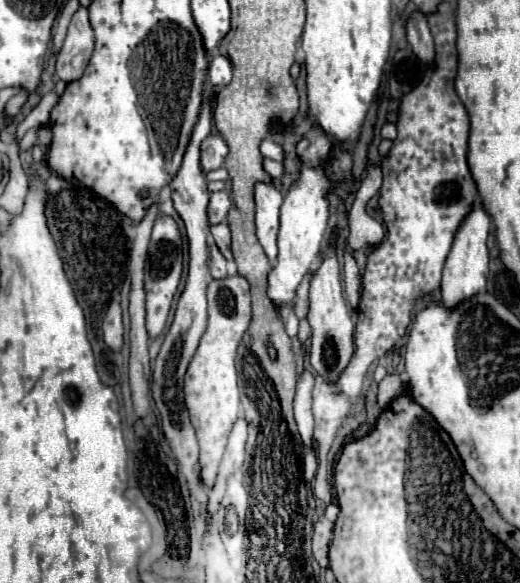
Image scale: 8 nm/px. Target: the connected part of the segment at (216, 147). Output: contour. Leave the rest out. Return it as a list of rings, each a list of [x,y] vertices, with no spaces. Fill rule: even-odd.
[[[209,135],[201,145],[201,167],[203,171],[211,171],[223,165],[229,149],[221,135]]]

